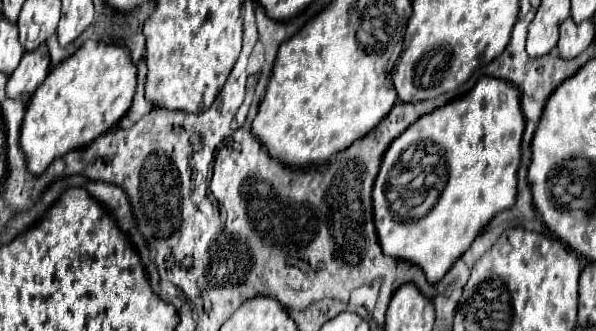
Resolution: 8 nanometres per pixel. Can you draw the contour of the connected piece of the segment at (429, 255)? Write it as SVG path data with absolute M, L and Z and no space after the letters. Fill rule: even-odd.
M483 77L465 97L455 99L427 115L423 115L421 119L417 119L409 129L405 129L405 133L401 133L401 137L397 137L389 149L385 151L379 175L375 179L373 185L373 213L375 213L375 227L377 227L377 235L379 235L379 243L385 255L395 257L395 259L403 259L409 263L419 265L425 271L425 277L429 283L437 283L439 279L443 279L443 275L449 271L449 267L465 253L465 249L469 249L469 245L473 243L473 239L477 237L477 233L499 213L505 211L513 205L515 197L517 197L517 169L519 169L519 161L521 161L521 137L523 137L523 129L525 129L525 119L521 113L521 97L517 93L517 87L503 81L503 79L495 79L495 77ZM409 167L417 167L417 179L411 185L399 185L399 175L405 173L405 169ZM389 193L395 193L395 199L389 199Z

